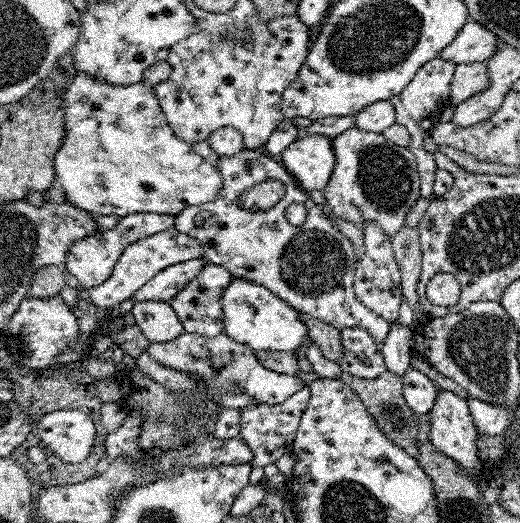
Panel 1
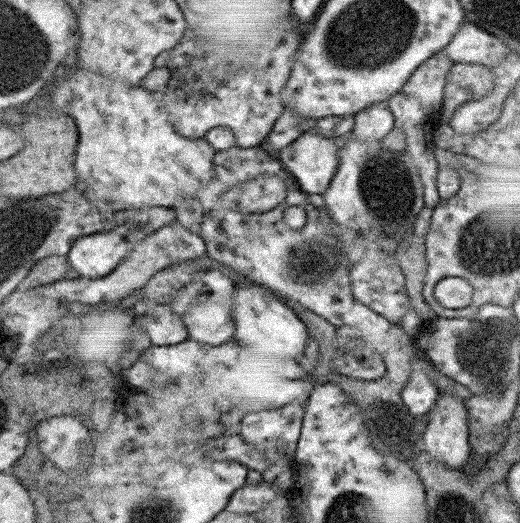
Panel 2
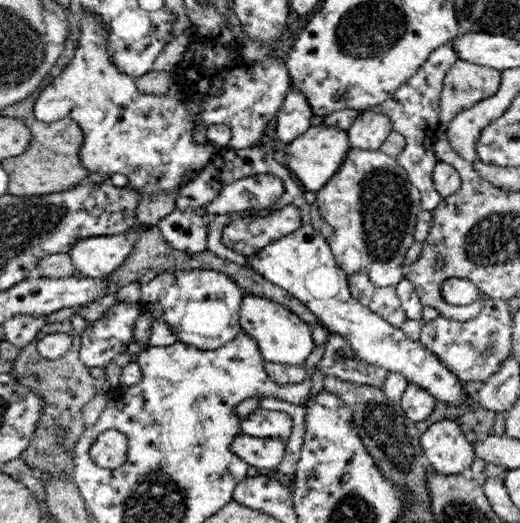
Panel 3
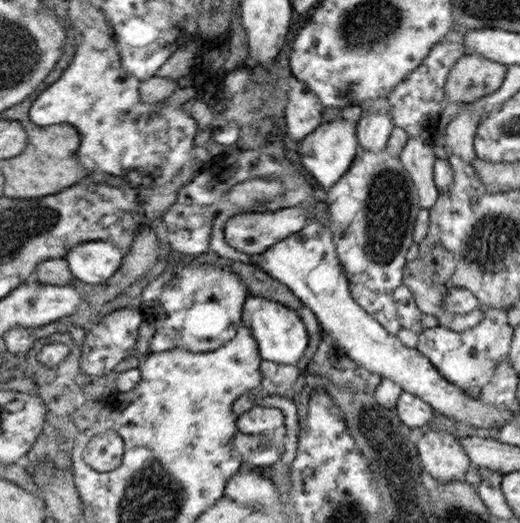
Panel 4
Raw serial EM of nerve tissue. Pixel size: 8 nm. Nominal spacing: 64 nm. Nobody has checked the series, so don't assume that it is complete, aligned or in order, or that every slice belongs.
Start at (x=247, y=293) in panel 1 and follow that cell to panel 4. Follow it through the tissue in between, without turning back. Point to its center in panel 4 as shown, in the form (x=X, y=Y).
(x=282, y=337)

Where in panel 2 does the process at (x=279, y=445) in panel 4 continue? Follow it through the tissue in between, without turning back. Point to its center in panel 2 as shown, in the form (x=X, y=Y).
(x=230, y=447)

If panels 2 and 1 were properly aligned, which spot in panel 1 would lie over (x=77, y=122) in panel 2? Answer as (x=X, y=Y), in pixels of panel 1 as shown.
(x=67, y=117)

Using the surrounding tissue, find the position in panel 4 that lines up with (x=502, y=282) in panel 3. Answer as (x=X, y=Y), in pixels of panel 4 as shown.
(x=500, y=292)

